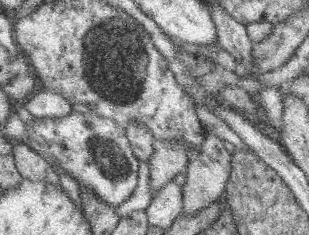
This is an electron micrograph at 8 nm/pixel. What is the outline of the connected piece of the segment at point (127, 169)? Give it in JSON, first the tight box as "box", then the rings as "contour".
{"box":[25,113,141,205],"contour":[[[76,113],[51,118],[35,117],[35,123],[27,125],[25,144],[48,163],[61,167],[79,185],[84,186],[101,201],[109,205],[121,205],[135,189],[141,175],[141,163],[137,162],[127,127],[114,119],[97,113]]]}

